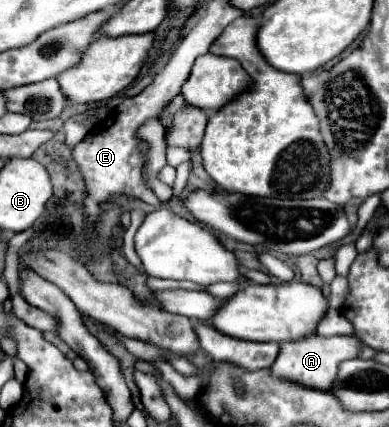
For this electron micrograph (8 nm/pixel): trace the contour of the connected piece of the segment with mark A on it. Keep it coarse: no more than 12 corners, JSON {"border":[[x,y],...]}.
{"border":[[351,335],[281,343],[273,375],[315,389],[335,385],[357,359]]}

